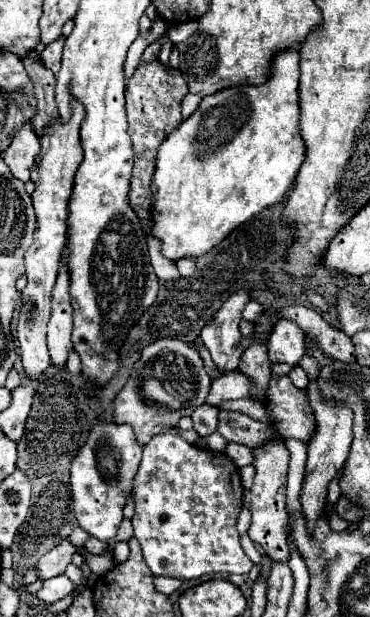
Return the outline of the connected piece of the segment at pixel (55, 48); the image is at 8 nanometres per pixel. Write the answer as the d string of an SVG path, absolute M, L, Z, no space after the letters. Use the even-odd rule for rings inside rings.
M61 35L58 37L58 41L52 41L52 43L46 45L44 51L42 51L42 63L44 63L50 71L54 71L54 73L58 73L61 69L62 45L64 45L64 42L65 37Z

